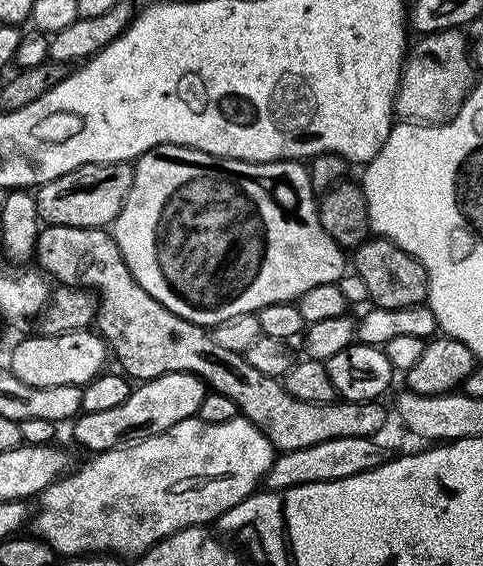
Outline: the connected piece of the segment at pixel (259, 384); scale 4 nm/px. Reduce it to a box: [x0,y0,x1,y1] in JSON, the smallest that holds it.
[35,225,385,452]

